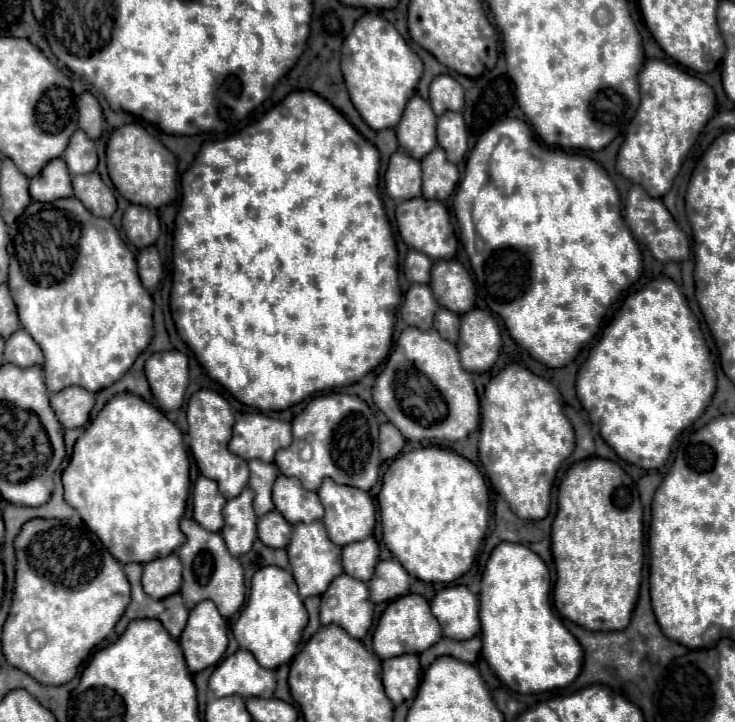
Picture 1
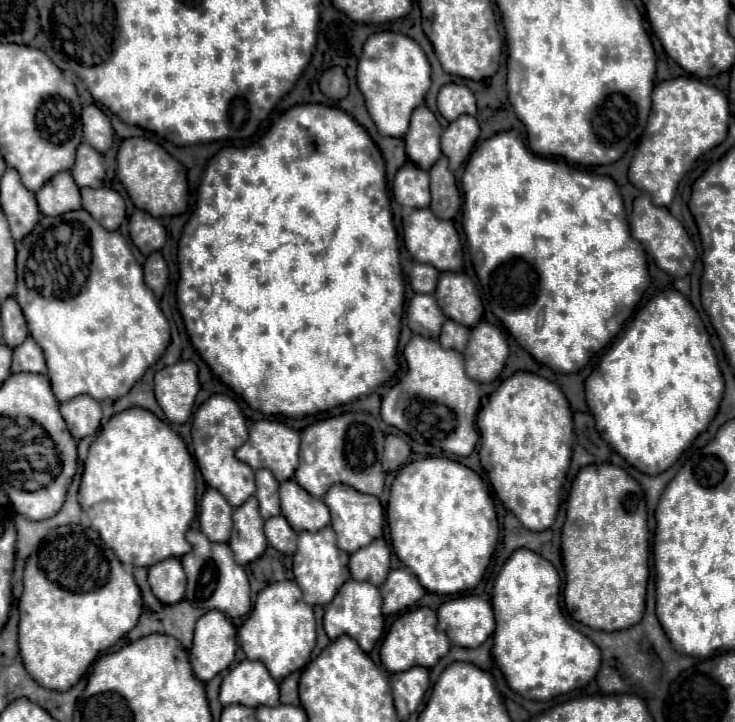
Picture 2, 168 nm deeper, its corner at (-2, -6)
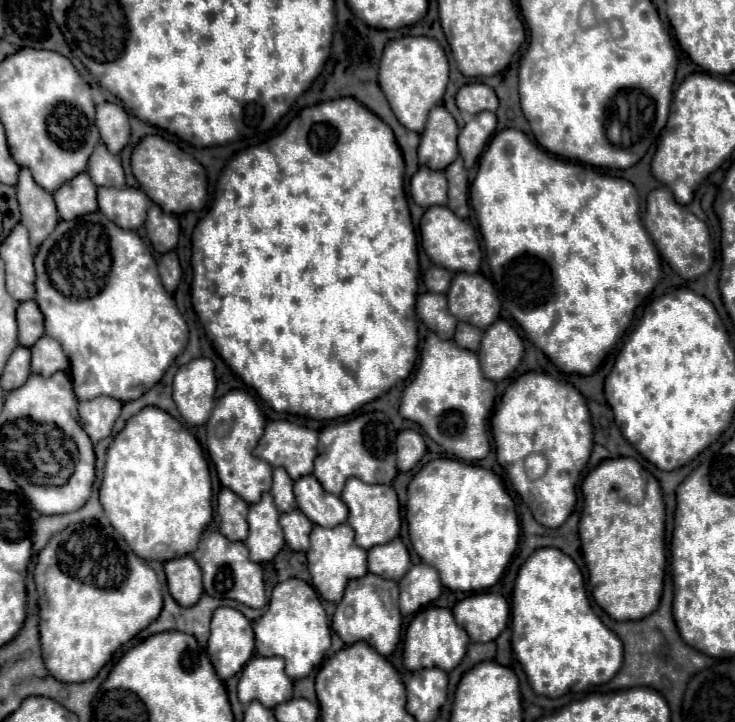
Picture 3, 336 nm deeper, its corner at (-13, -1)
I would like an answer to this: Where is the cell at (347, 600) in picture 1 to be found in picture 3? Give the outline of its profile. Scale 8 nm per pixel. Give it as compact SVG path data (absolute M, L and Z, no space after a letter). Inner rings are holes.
M366 574L360 580L352 580L346 588L344 598L336 606L336 612L332 616L332 628L338 632L344 644L364 640L372 644L372 648L376 648L382 656L392 654L402 630L402 616L398 610L398 584L376 574Z

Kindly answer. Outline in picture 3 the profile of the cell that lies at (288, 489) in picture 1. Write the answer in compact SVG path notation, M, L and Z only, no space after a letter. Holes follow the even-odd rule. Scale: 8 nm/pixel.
M312 474L294 482L294 496L298 508L318 526L334 528L348 518L346 504L338 496L328 494Z

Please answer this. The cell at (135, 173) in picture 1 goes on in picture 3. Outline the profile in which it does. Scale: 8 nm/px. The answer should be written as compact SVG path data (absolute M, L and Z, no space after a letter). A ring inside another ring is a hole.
M146 136L132 152L132 174L146 196L158 204L166 214L184 214L202 210L206 202L206 170L190 154L162 136Z

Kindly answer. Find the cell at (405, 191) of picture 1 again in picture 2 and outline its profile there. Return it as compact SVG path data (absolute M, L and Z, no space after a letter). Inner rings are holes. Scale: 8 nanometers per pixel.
M405 163L395 175L393 197L403 207L429 207L429 173L413 163Z

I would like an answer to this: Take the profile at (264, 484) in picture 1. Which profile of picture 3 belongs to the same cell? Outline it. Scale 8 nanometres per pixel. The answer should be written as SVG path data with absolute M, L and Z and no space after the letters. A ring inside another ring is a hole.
M274 468L272 472L272 496L274 496L274 504L280 512L292 512L296 510L296 500L294 500L294 492L292 492L292 478L288 476L288 472L284 472L284 468Z

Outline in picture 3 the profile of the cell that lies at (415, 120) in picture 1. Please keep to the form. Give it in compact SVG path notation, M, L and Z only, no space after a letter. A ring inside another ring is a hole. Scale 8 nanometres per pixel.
M442 104L432 108L432 112L428 114L426 130L420 136L418 148L420 164L432 170L444 170L458 156L456 136L458 124L450 116L450 112Z

